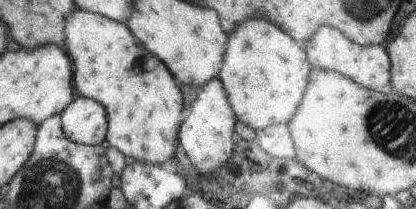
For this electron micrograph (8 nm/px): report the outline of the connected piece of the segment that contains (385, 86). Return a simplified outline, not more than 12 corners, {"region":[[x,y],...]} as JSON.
{"region":[[321,27],[305,43],[313,67],[366,89],[391,91],[384,45],[349,41]]}

